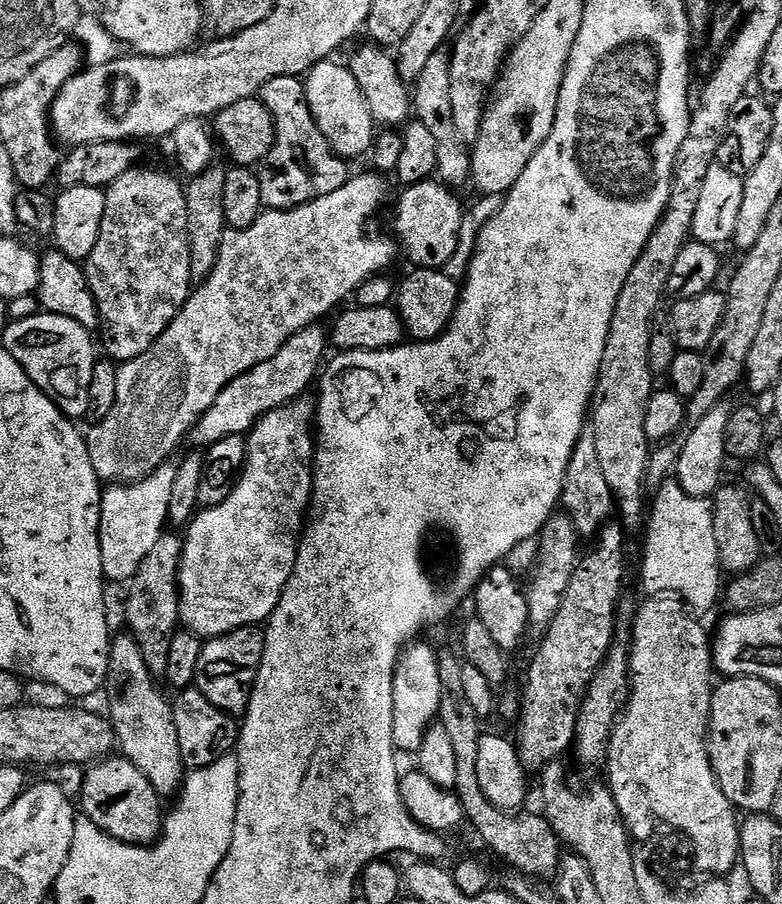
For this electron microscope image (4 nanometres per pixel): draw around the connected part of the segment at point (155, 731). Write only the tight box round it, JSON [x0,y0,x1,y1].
[106,634,186,797]

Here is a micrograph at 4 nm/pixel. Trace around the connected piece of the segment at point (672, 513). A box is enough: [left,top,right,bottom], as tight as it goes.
[640,480,724,613]

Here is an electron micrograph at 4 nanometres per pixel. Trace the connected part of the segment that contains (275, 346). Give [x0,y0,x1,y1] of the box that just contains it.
[86,171,398,485]

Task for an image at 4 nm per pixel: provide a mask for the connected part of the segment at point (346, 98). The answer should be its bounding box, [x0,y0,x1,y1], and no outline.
[304,58,377,157]

